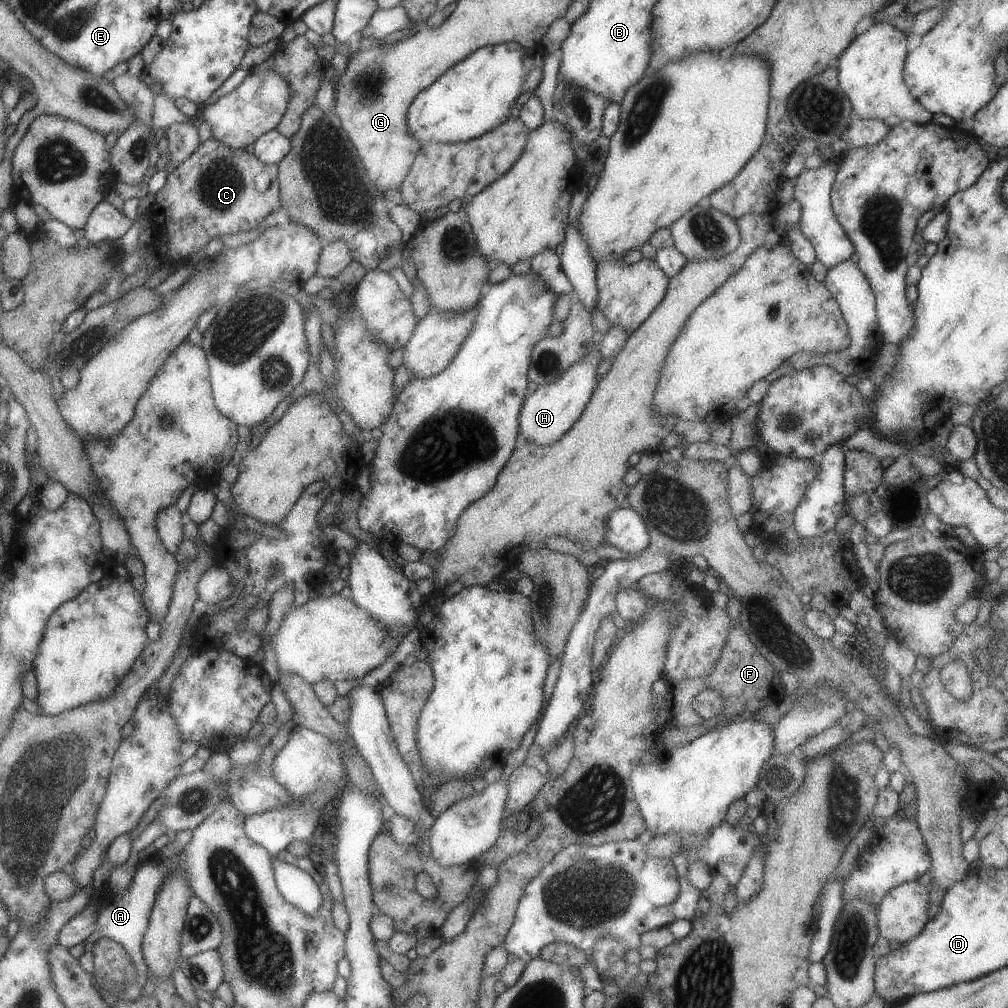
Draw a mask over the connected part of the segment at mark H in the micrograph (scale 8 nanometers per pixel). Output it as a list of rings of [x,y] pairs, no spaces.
[[[596,349],[594,354],[571,366],[557,381],[539,386],[531,396],[528,396],[519,418],[521,438],[526,438],[540,446],[548,446],[568,432],[594,394],[598,384],[594,371],[599,364],[599,350]]]

